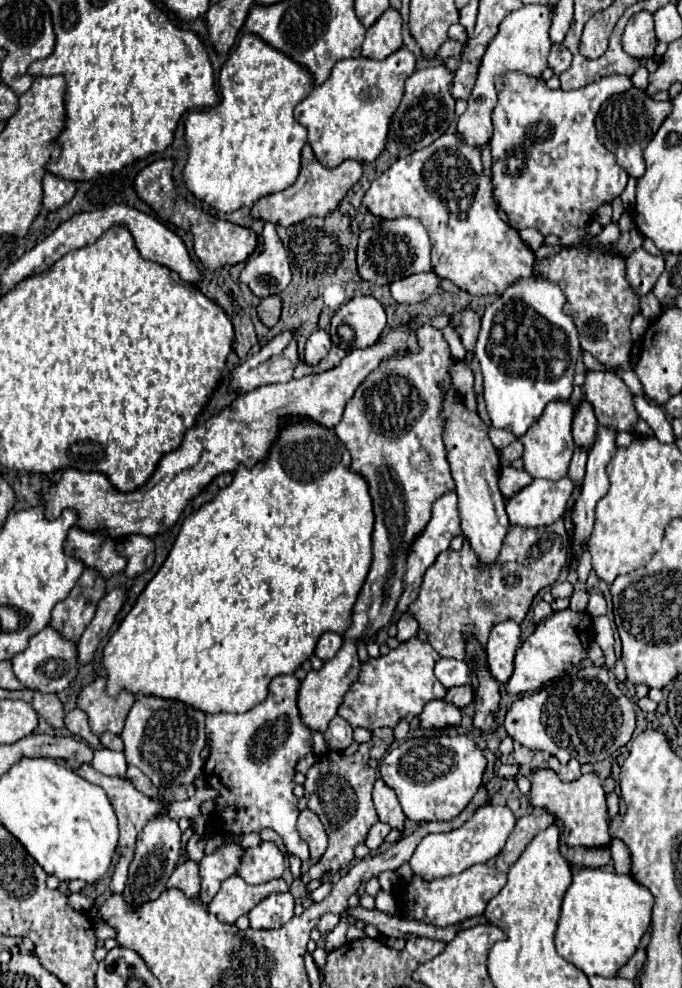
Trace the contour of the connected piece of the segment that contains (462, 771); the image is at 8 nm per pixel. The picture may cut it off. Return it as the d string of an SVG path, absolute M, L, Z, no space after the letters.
M464 734L404 740L390 748L380 766L382 780L396 792L404 816L414 822L444 822L456 818L478 792L484 770L484 752Z

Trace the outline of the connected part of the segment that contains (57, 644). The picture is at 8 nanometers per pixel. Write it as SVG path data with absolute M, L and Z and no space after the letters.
M46 626L42 632L32 636L28 648L20 654L16 654L12 660L14 674L18 680L32 690L38 692L62 692L66 690L78 676L78 648L74 640L64 640L60 632L56 632L52 626Z

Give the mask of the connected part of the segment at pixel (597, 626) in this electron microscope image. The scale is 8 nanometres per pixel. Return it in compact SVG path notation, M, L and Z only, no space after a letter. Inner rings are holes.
M598 616L594 620L594 640L598 642L598 646L604 652L606 658L606 666L612 668L617 658L614 652L614 636L612 636L612 622L606 616Z

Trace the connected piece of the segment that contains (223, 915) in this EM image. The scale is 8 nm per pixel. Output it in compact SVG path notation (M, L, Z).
M230 876L222 882L222 888L208 904L208 910L216 914L222 922L234 924L238 916L248 914L262 898L272 892L286 892L288 884L282 878L268 880L264 884L246 884L240 876Z

